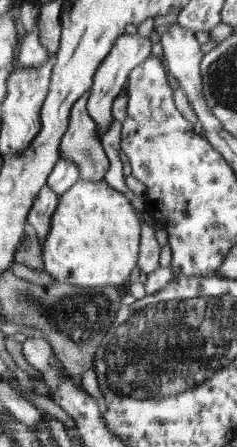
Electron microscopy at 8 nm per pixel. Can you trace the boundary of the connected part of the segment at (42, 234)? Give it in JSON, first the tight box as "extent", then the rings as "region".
{"extent":[27,185,58,248],"region":[[[45,185],[37,195],[28,214],[27,224],[36,230],[36,235],[40,239],[40,248],[44,247],[44,241],[46,241],[46,235],[50,231],[52,215],[56,210],[58,201],[58,195],[54,191],[50,191],[50,185]]]}

